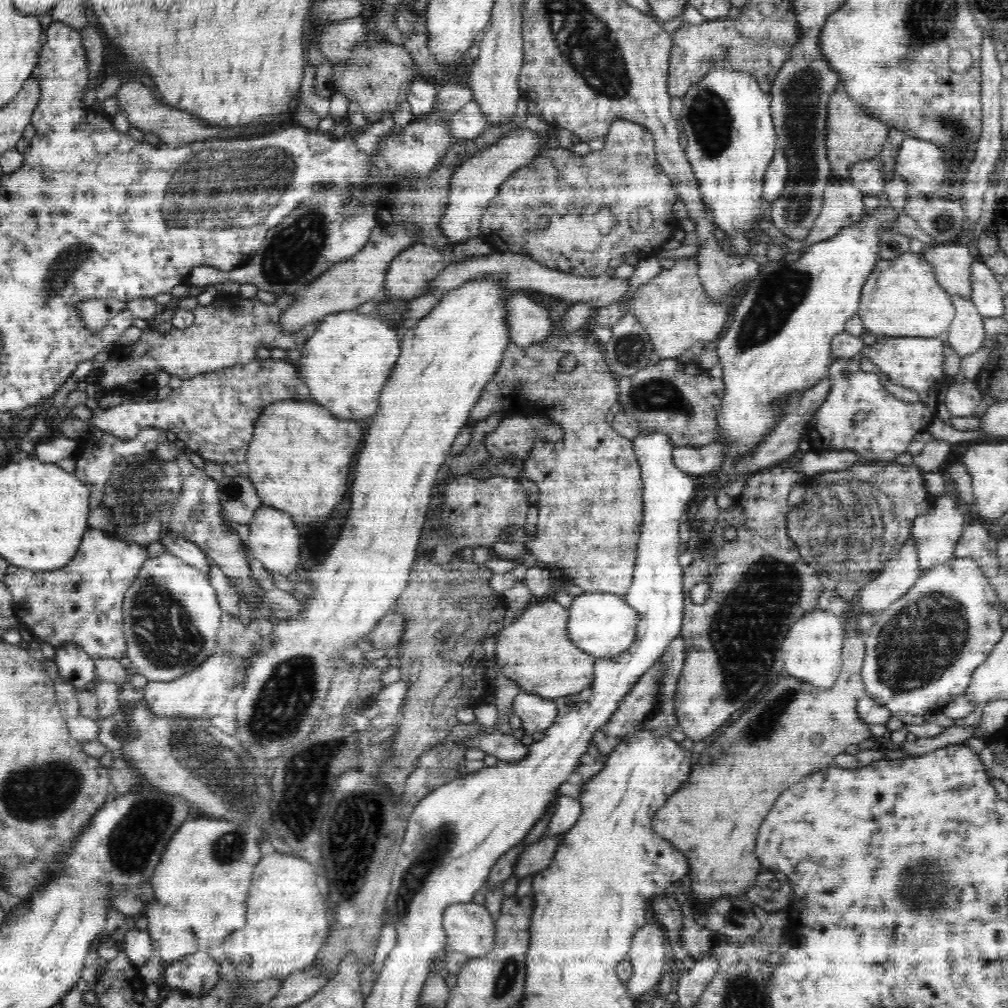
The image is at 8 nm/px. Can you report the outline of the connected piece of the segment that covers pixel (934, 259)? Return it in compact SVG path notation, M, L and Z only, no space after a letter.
M935 244L924 249L923 257L931 264L938 284L950 295L971 298L971 266L978 257L974 245Z

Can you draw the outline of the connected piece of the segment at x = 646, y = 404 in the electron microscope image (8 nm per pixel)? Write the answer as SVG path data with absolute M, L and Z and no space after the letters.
M661 359L654 365L638 370L632 377L618 378L617 385L622 412L631 414L638 421L639 432L663 432L675 446L703 447L718 440L717 410L724 394L724 383L720 378L709 376L707 370L697 364Z

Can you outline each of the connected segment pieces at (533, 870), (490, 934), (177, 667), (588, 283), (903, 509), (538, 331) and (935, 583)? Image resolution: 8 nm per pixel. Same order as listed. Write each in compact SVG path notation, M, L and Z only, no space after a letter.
M563 834L542 837L539 841L528 845L516 861L513 876L521 880L544 870L554 858L556 847L562 837Z
M454 903L443 914L447 949L464 952L469 958L484 958L494 944L494 921L484 905Z
M165 551L162 555L144 562L135 582L123 601L123 625L127 643L127 656L134 664L135 673L158 682L170 682L187 672L192 672L212 654L218 652L218 634L223 616L215 589L208 574L186 564L174 554Z
M491 251L488 256L476 256L465 260L456 260L450 262L443 270L442 274L438 274L430 284L428 284L428 294L435 294L441 297L445 293L452 291L466 282L472 282L476 278L503 278L505 286L512 290L534 290L548 294L560 299L564 299L568 303L586 302L592 304L594 308L618 302L628 290L628 279L620 279L618 276L603 275L597 277L579 277L566 274L562 271L546 268L539 262L526 255L518 255L508 253L498 253Z
M862 462L846 470L821 472L807 478L802 485L806 489L805 498L789 511L786 520L788 536L798 544L804 562L818 570L819 580L826 591L838 594L850 605L857 601L864 584L874 580L888 560L892 560L894 553L912 537L914 519L927 514L937 497L928 494L920 467L896 462L888 466Z
M521 291L512 292L505 300L509 338L520 347L545 341L553 329L549 311Z
M955 557L948 563L932 566L928 572L919 578L915 586L906 595L876 615L872 627L865 633L865 659L861 675L867 696L872 697L880 706L888 708L893 714L897 715L908 713L914 716L926 717L930 710L938 711L940 708L946 707L948 703L951 703L958 695L962 695L966 691L976 668L986 662L996 644L1005 634L1002 624L1000 624L1002 616L1000 616L999 610L1002 608L1003 604L1000 601L1000 596L996 595L996 591L990 585L989 578L982 573L981 566L978 566L975 560Z

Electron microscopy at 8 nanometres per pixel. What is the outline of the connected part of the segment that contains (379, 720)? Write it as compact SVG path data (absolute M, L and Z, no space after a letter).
M400 680L394 684L383 686L376 696L376 702L380 709L380 714L370 720L371 726L380 730L383 735L388 733L386 726L397 724L399 722L399 708L403 706L403 700L406 698L409 683L406 680Z

